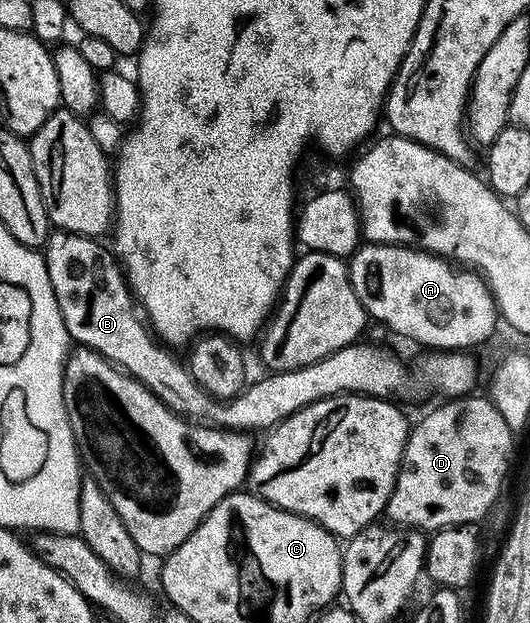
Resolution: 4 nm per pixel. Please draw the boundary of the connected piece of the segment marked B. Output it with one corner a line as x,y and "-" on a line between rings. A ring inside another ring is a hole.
53,229
44,241
44,270
48,273
48,282
52,285
52,294
56,297
55,309
62,316
66,324
66,332
73,343
87,348
93,354
101,354
105,360
112,363
125,374
131,374
136,381
143,384
151,392
153,399
164,402
169,410
179,414
180,417
191,420
202,426
215,426
222,430
239,430
253,432
252,430
267,431
276,423
288,418
292,414
305,410
323,398
333,398
335,394
367,394
369,398
382,398
385,400
401,400
400,398
424,398
435,390
441,390
444,396
464,396
473,388
476,382
476,362
468,352
428,352
425,358
416,362
416,367
411,370
402,359
380,346
370,346
365,340
357,340
352,345
334,352
329,358
318,360
309,366
297,370
281,370
279,372
265,373
261,382
249,385
240,391
235,398
221,400
212,398
197,384
183,361
175,358
169,347
161,344
156,335
152,333
147,321
142,317
134,295
128,289
124,271
113,251
104,246
99,246
96,238
87,238
84,234
69,234
67,230

